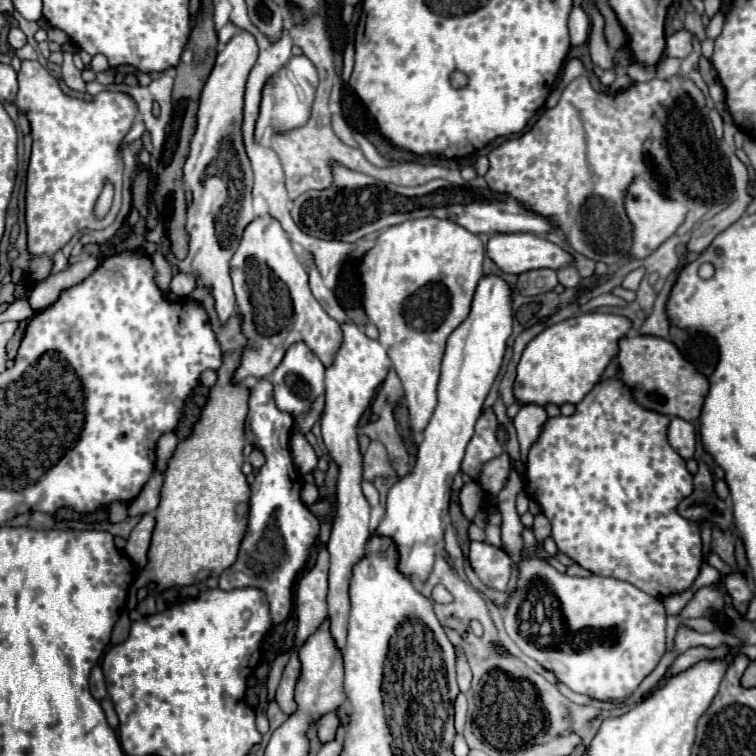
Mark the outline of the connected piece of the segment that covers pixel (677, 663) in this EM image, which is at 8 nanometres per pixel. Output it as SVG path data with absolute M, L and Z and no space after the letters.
M721 645L721 647L715 647L715 649L711 649L711 647L691 647L691 649L687 649L685 653L681 653L681 655L671 663L669 671L667 671L667 673L663 675L663 679L655 685L655 691L661 689L671 677L675 677L675 675L687 671L687 669L693 667L695 663L707 661L707 659L725 659L725 657L729 657L729 653L731 653L731 647L729 647L729 645Z

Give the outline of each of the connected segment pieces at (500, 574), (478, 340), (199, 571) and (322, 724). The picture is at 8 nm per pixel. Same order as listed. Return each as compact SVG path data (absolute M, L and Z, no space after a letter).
M471 543L471 551L469 551L469 559L471 565L477 573L477 577L491 589L497 591L505 591L507 589L507 581L511 575L511 557L499 549L499 547L491 547L489 543Z
M483 277L477 285L469 317L447 339L437 387L439 403L423 431L415 467L391 487L387 495L387 515L375 529L375 533L387 535L397 543L401 555L399 569L409 577L417 575L419 579L425 579L427 571L433 567L437 543L443 539L445 531L453 477L461 469L465 447L473 437L473 427L481 415L483 401L501 369L511 325L511 289L501 277Z
M195 289L189 301L199 303L209 315L215 337L219 339L223 363L217 369L217 383L209 389L209 399L201 409L191 435L177 443L173 457L167 461L165 481L161 487L161 501L155 509L155 529L147 551L147 565L133 583L133 591L155 583L155 593L169 587L197 585L205 573L219 577L237 559L239 543L247 531L249 485L241 473L243 445L245 445L245 415L247 415L247 387L231 387L231 371L239 365L239 351L243 349L243 333L239 317L231 317L227 327L219 327L213 299L203 289Z
M325 713L319 721L317 721L317 737L321 743L331 741L335 737L335 729L337 729L337 715L335 713Z

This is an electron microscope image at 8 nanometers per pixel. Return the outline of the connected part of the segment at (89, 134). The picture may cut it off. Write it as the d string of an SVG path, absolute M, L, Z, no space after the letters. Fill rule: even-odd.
M23 61L19 71L19 93L17 107L25 113L31 123L33 151L29 161L29 183L27 183L27 233L29 251L35 255L31 263L31 279L41 281L49 275L51 255L59 251L69 239L87 229L109 227L121 209L121 179L123 161L117 151L121 139L133 125L137 113L135 103L125 93L103 91L91 103L67 97L57 79L47 73L39 61ZM105 181L115 185L115 199L109 215L97 221L93 205L103 189Z

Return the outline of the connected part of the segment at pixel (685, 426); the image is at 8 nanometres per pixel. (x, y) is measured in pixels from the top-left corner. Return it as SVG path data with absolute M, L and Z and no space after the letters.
M673 417L667 429L667 439L669 445L683 457L683 459L691 459L695 453L695 429L689 421Z

